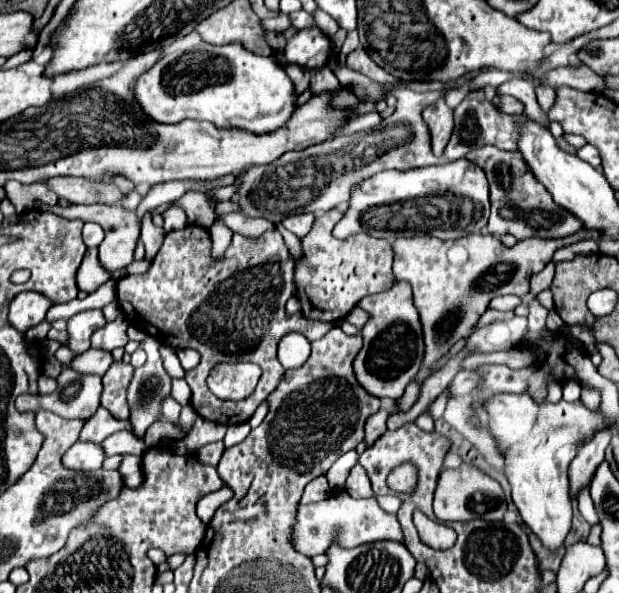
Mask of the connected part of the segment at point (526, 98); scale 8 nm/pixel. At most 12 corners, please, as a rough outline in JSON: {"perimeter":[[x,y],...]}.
{"perimeter":[[515,77],[496,93],[515,97],[527,116],[550,126],[537,103],[535,86]]}

